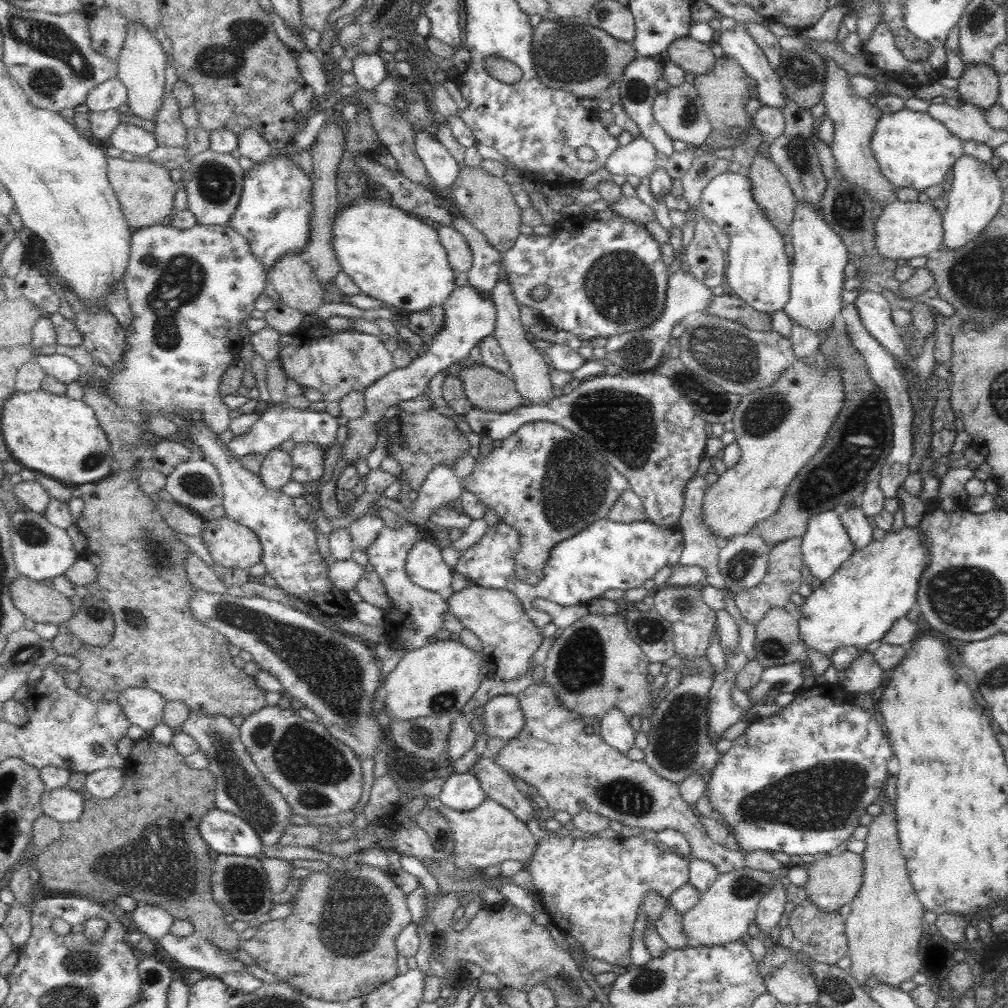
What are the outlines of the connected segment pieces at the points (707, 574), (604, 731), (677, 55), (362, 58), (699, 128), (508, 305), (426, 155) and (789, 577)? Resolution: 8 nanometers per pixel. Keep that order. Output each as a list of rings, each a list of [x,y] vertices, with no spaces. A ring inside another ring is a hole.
[[[699,474],[686,486],[686,503],[680,518],[685,549],[680,563],[699,566],[703,569],[704,580],[708,585],[725,590],[725,583],[717,566],[720,542],[711,531],[707,531],[707,527],[700,520],[703,493],[707,486]]]
[[[618,708],[610,710],[600,723],[600,735],[607,741],[607,744],[623,754],[635,748],[635,730],[622,710]]]
[[[689,34],[671,44],[664,57],[679,66],[684,73],[701,75],[709,73],[717,59],[710,50],[711,45]]]
[[[377,53],[357,55],[352,64],[352,72],[358,80],[357,86],[363,90],[376,90],[389,77],[385,60]]]
[[[684,81],[681,85],[659,91],[654,102],[654,115],[673,140],[682,140],[687,144],[700,146],[712,129],[698,88],[694,83]]]
[[[499,281],[492,292],[492,299],[498,310],[498,321],[494,337],[500,342],[504,353],[511,364],[511,377],[515,379],[517,391],[529,403],[549,403],[553,401],[553,383],[550,377],[549,361],[537,347],[533,346],[521,324],[521,310],[513,287],[509,283]]]
[[[417,131],[416,151],[431,175],[433,191],[445,192],[455,186],[461,169],[438,139],[427,131]]]
[[[787,538],[779,544],[770,548],[767,566],[763,578],[757,586],[753,588],[743,589],[742,591],[732,594],[735,606],[739,609],[741,616],[746,622],[753,625],[763,618],[763,615],[770,608],[781,608],[789,601],[789,595],[796,592],[797,587],[801,584],[801,566],[802,554],[800,553],[801,538]]]

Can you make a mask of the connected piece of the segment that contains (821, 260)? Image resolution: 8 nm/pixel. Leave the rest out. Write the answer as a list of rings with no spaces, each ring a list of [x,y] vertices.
[[[795,202],[794,213],[788,234],[793,247],[790,263],[789,296],[782,311],[789,320],[819,334],[838,320],[841,307],[843,271],[846,265],[846,248],[839,236],[825,224],[820,211],[813,205]]]

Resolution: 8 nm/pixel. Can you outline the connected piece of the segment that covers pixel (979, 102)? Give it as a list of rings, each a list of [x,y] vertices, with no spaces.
[[[963,63],[963,72],[956,79],[959,101],[985,110],[998,99],[998,74],[989,65]]]

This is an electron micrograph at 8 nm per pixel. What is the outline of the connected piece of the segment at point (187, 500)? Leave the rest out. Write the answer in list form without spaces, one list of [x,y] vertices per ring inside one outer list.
[[[194,457],[177,466],[175,473],[168,477],[165,489],[177,503],[189,506],[206,520],[212,520],[211,510],[225,500],[222,483],[215,465]]]

